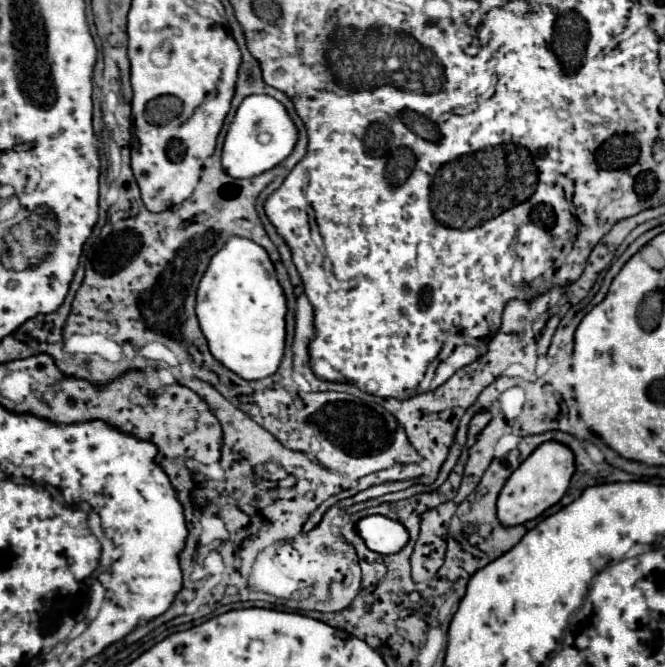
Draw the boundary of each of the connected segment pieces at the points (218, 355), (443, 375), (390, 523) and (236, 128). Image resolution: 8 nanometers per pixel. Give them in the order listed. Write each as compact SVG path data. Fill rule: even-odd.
M230 238L226 246L212 256L208 270L198 286L196 314L202 328L202 334L208 340L212 356L228 370L238 374L244 380L262 380L272 376L284 356L286 344L286 296L282 286L276 280L276 270L268 252L248 238Z
M440 362L440 368L436 368L436 380L432 380L432 388L440 386L456 368L460 368L460 366L446 366L446 362Z
M366 516L354 524L364 544L378 554L394 554L408 542L408 532L400 522L384 516Z
M254 94L244 98L244 102L236 110L234 122L230 124L226 134L222 150L222 166L232 178L254 178L272 170L276 164L288 158L296 142L298 142L298 128L294 126L286 108L272 96Z

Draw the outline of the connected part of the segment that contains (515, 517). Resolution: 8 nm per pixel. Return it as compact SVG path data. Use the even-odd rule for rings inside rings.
M548 440L548 442L540 444L518 466L518 470L512 474L512 478L508 478L508 482L504 484L504 490L500 492L500 498L496 504L500 522L504 522L506 526L516 526L516 524L524 524L524 522L540 516L544 510L548 510L552 504L556 504L564 496L574 472L576 472L574 452L566 444L556 442L556 440Z

